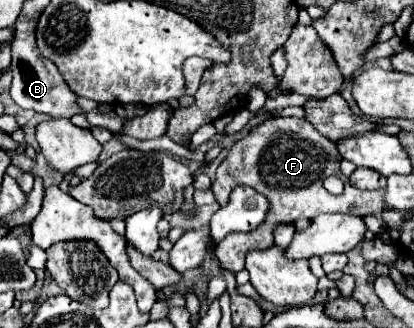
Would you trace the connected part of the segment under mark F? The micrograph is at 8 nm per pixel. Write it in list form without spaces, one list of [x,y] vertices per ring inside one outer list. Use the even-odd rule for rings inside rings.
[[[273,118],[273,120],[267,120],[265,124],[261,124],[261,126],[257,126],[257,128],[253,130],[253,132],[249,132],[249,134],[247,134],[247,136],[245,136],[243,140],[239,140],[239,142],[237,142],[237,144],[235,144],[235,146],[233,146],[233,148],[229,150],[229,156],[225,158],[225,162],[223,162],[223,164],[221,164],[219,168],[217,168],[217,174],[215,174],[215,182],[213,182],[213,186],[211,186],[211,190],[213,190],[213,194],[215,194],[215,198],[217,198],[217,202],[219,202],[221,206],[223,206],[223,204],[225,204],[225,202],[229,200],[229,192],[233,190],[233,186],[239,186],[239,184],[247,184],[247,186],[251,186],[251,188],[255,188],[257,192],[261,192],[263,196],[267,196],[267,200],[271,202],[271,210],[269,210],[269,214],[267,214],[267,220],[265,220],[265,222],[263,222],[263,224],[261,224],[261,226],[259,226],[257,230],[253,230],[253,232],[247,232],[247,234],[229,234],[229,236],[227,236],[225,240],[221,240],[221,242],[217,242],[217,246],[215,246],[215,256],[217,256],[217,260],[221,262],[221,266],[223,266],[223,268],[227,268],[227,270],[231,270],[231,272],[241,272],[241,270],[243,270],[243,262],[245,262],[245,256],[247,256],[247,252],[251,252],[251,250],[267,250],[267,248],[271,248],[271,246],[273,246],[273,232],[271,232],[271,230],[273,230],[273,226],[275,226],[275,224],[279,224],[279,222],[289,222],[289,224],[291,224],[291,222],[295,222],[295,220],[297,220],[297,218],[301,218],[301,216],[305,216],[307,220],[311,220],[311,218],[315,218],[315,216],[319,216],[319,214],[329,214],[329,212],[331,212],[331,214],[335,214],[335,212],[349,212],[349,214],[357,214],[357,216],[369,216],[369,214],[375,214],[375,212],[381,212],[381,210],[383,210],[383,206],[385,206],[385,204],[383,204],[383,190],[375,190],[375,192],[363,192],[363,190],[357,190],[357,188],[353,188],[353,186],[351,186],[351,184],[347,182],[347,178],[345,178],[345,176],[343,176],[343,174],[339,172],[339,162],[341,162],[341,156],[339,156],[339,152],[337,152],[337,146],[335,146],[333,142],[329,142],[329,138],[323,138],[323,134],[317,134],[317,130],[313,128],[313,124],[309,124],[309,122],[305,122],[305,120],[301,120],[301,118]],[[331,174],[335,174],[335,176],[339,176],[341,180],[345,178],[345,180],[343,180],[343,182],[345,182],[345,192],[343,192],[341,196],[333,196],[333,194],[329,194],[329,192],[327,192],[327,190],[323,188],[323,178],[327,178],[327,176],[331,176]]]

